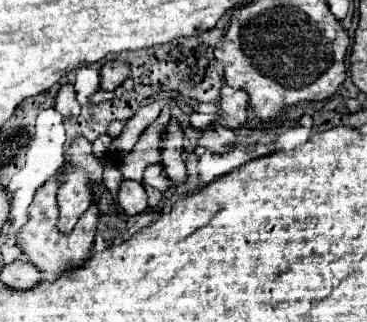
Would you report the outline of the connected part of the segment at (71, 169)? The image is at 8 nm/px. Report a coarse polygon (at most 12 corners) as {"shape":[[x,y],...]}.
{"shape":[[76,138],[64,152],[58,229],[70,233],[94,200],[88,182],[102,182],[110,156]]}

